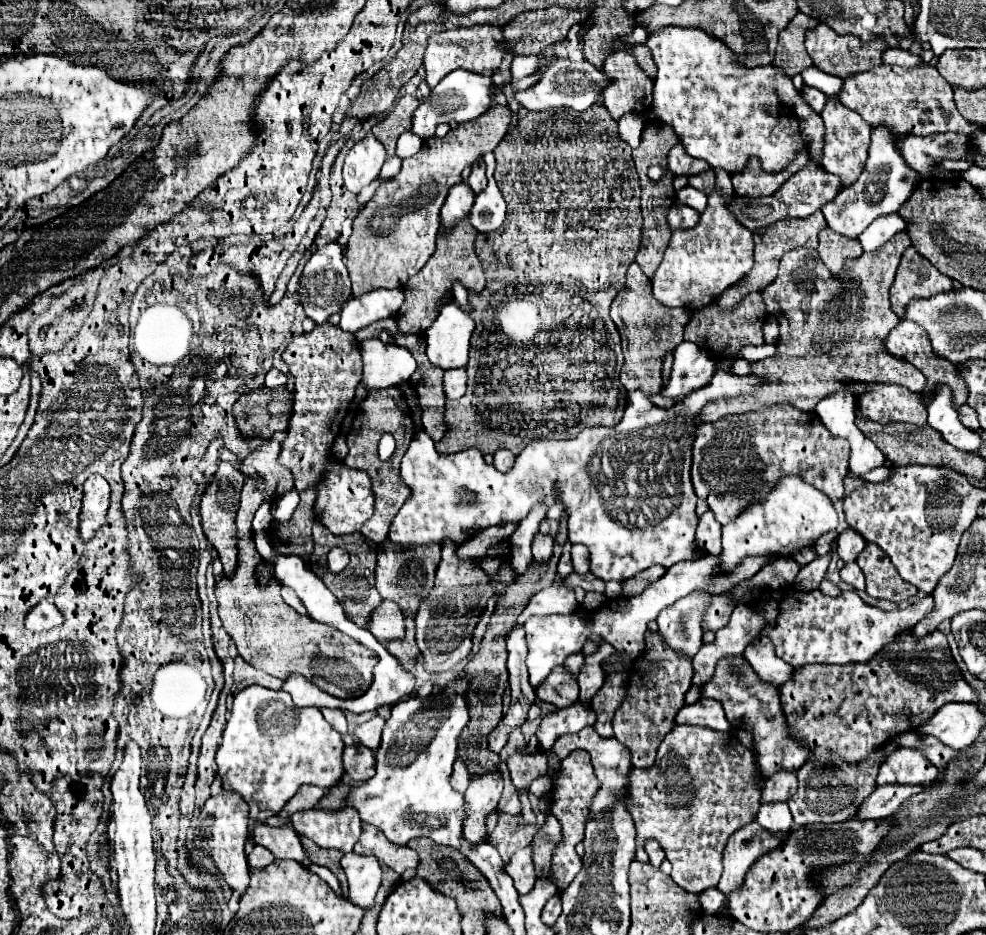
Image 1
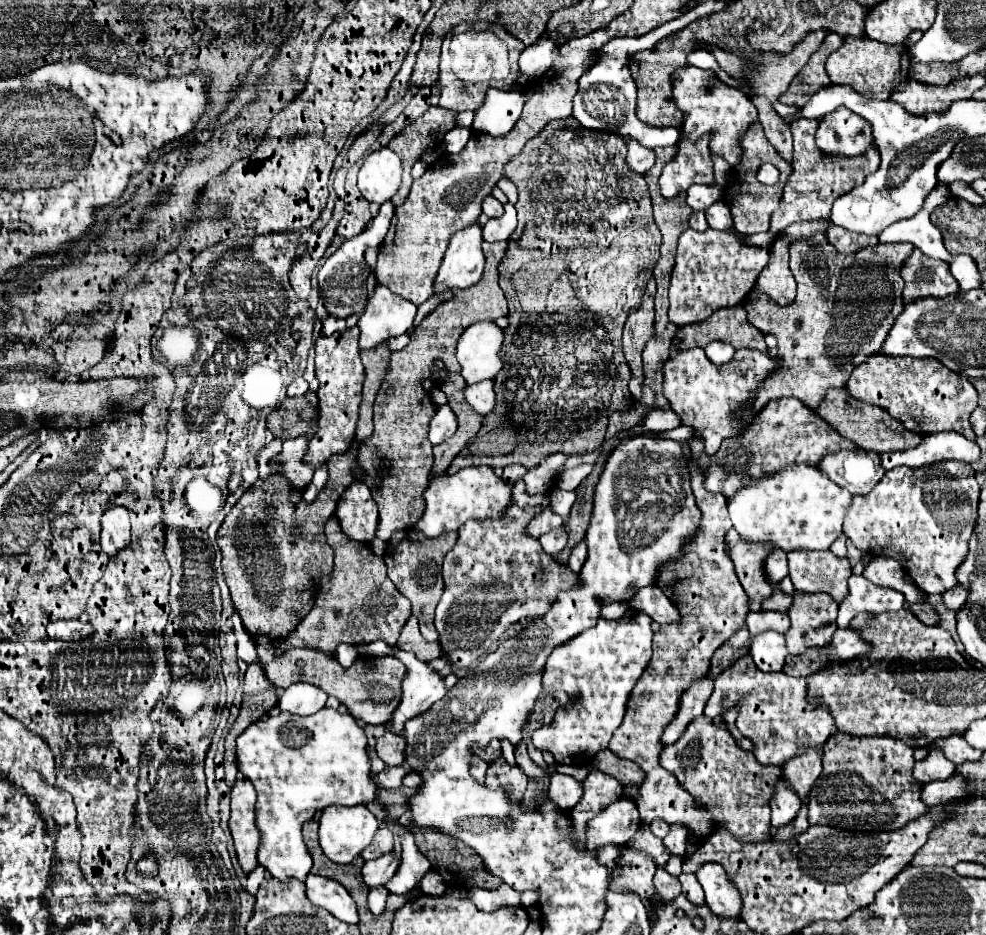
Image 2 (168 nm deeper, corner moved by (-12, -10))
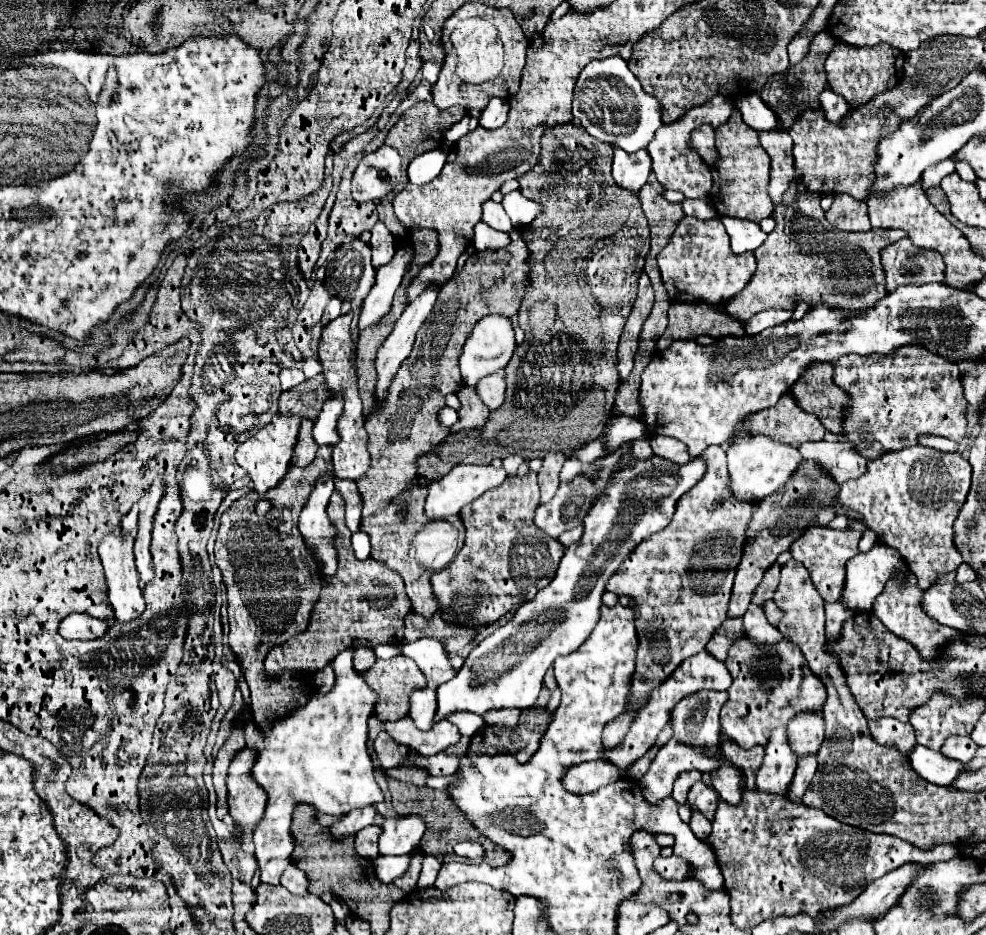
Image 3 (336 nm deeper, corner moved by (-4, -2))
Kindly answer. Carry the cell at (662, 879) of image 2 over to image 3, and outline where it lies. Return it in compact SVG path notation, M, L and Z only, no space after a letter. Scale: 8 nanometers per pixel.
M668 856L668 858L658 858L656 862L654 862L654 868L658 870L658 874L662 874L664 878L670 878L670 880L678 880L678 882L682 882L682 880L688 880L688 878L692 878L692 874L690 874L690 866L680 858L680 856Z

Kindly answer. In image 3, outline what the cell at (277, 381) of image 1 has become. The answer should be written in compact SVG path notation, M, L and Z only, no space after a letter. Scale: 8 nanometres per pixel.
M282 370L280 372L280 384L282 384L282 390L288 390L288 388L294 388L298 386L300 382L304 382L306 376L302 370Z

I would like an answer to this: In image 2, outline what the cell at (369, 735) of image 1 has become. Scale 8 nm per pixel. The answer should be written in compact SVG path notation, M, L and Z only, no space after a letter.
M386 730L386 734L376 742L376 752L388 766L400 766L404 762L404 746L406 740L402 736Z

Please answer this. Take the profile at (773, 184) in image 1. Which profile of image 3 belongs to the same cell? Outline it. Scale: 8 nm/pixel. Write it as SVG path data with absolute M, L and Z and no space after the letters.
M734 110L726 126L716 128L716 150L718 150L718 158L714 164L708 166L714 180L710 202L716 208L716 212L724 216L750 220L756 224L768 218L774 210L774 204L766 194L766 186L770 180L770 158L762 150L756 130L750 130L750 126L742 122L738 110Z

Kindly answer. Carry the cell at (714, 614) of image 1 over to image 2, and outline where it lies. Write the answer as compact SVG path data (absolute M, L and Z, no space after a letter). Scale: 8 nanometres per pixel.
M682 442L682 446L686 446L684 456L690 462L692 490L696 496L696 504L702 510L702 526L698 528L694 542L686 546L686 558L682 558L682 562L674 562L674 566L670 566L670 570L664 570L662 578L656 582L656 586L660 586L660 590L678 606L682 622L678 626L662 626L660 632L654 634L654 656L640 676L638 684L634 686L624 722L614 732L608 748L620 758L636 762L646 774L640 786L642 798L638 798L636 802L644 822L650 824L654 818L662 818L670 824L684 824L692 832L706 836L712 832L712 818L710 814L696 810L698 804L690 798L690 794L686 794L686 790L682 790L682 786L678 786L674 774L660 766L660 754L664 748L660 738L666 726L674 720L682 694L692 684L702 682L708 676L712 654L744 626L750 608L748 596L738 582L734 566L726 554L724 534L732 526L726 514L726 498L722 494L710 494L704 490L704 474L696 468L696 462L690 456L688 442Z

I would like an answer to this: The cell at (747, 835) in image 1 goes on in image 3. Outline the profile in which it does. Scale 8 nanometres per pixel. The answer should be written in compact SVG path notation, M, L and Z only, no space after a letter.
M806 754L806 756L798 758L798 768L796 768L792 786L790 786L788 794L786 794L792 802L800 802L800 800L802 800L802 794L808 790L810 780L812 780L814 774L816 774L816 768L818 768L816 754Z

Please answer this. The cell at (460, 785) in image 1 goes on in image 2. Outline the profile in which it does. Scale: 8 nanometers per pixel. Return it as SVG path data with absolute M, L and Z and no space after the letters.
M472 756L472 760L470 760L470 774L472 774L472 778L474 778L478 784L484 784L486 768L488 768L488 766L486 766L478 756Z

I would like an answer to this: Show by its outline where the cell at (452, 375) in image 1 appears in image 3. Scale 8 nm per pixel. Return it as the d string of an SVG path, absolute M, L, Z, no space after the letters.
M504 370L496 372L496 374L490 374L486 378L482 378L482 382L478 382L476 386L476 392L478 396L482 398L482 402L490 408L490 410L496 410L502 406L504 402L504 396L506 396L506 380L504 380Z

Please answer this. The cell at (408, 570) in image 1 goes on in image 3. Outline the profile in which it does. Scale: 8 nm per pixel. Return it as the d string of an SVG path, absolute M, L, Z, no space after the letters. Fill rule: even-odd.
M424 484L404 490L402 494L398 494L398 498L406 498L406 506L408 506L406 520L400 520L396 516L398 502L392 498L384 510L362 518L360 530L370 536L370 544L372 544L370 558L384 562L392 570L400 572L406 584L406 592L412 600L412 610L422 614L424 618L430 618L438 610L438 600L432 592L430 576L438 570L444 570L460 552L465 540L465 527L460 515L449 517L449 522L448 520L430 520L430 518L426 522L426 514L424 514L426 494L428 494L428 488ZM422 522L426 524L422 526ZM418 526L422 528L418 530ZM412 546L424 546L424 552L412 550Z

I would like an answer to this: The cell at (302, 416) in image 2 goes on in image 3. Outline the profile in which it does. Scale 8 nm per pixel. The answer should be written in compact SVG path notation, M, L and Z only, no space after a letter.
M318 374L280 396L280 414L300 414L300 418L316 420L330 390L326 386L324 374Z

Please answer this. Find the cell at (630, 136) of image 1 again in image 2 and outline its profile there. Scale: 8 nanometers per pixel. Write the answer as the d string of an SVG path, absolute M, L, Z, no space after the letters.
M636 140L628 142L628 156L626 156L628 164L632 170L644 174L648 168L654 166L654 150L648 146L642 146Z

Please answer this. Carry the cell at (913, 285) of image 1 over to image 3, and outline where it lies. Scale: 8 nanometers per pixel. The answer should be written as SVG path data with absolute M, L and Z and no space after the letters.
M904 237L882 250L882 268L886 272L886 290L902 284L942 282L944 262L940 254L928 254Z

